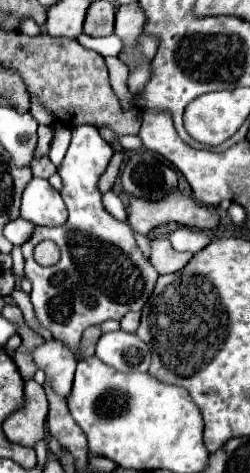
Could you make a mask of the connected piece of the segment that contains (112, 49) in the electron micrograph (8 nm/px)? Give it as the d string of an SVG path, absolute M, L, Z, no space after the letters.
M80 34L78 42L86 48L90 48L90 50L96 50L102 56L118 56L118 52L122 48L122 40L116 38L114 34L108 36L108 38L92 38L92 36Z

